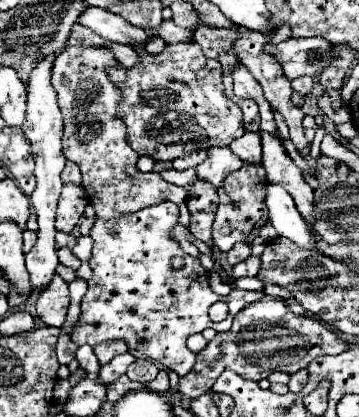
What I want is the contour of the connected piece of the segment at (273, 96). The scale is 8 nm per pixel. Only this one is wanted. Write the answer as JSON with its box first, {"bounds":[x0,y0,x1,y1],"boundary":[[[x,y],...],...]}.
{"bounds":[233,28,307,150],"boundary":[[[239,28],[239,40],[235,40],[233,50],[235,50],[237,60],[239,60],[245,68],[249,68],[249,72],[251,72],[251,74],[255,76],[255,80],[261,84],[267,102],[283,114],[283,118],[285,118],[285,122],[287,122],[287,126],[289,126],[289,138],[291,138],[291,142],[297,146],[297,150],[303,150],[303,148],[307,146],[307,140],[305,140],[305,136],[303,136],[303,126],[301,126],[303,112],[301,112],[301,108],[297,108],[297,106],[291,104],[291,100],[289,100],[289,96],[291,96],[291,92],[293,92],[293,90],[291,90],[291,80],[287,80],[287,78],[283,76],[281,64],[279,64],[273,56],[269,56],[269,54],[263,52],[263,44],[265,44],[265,42],[267,42],[267,38],[265,38],[263,34],[251,32],[251,30],[247,30],[247,28]]]}

